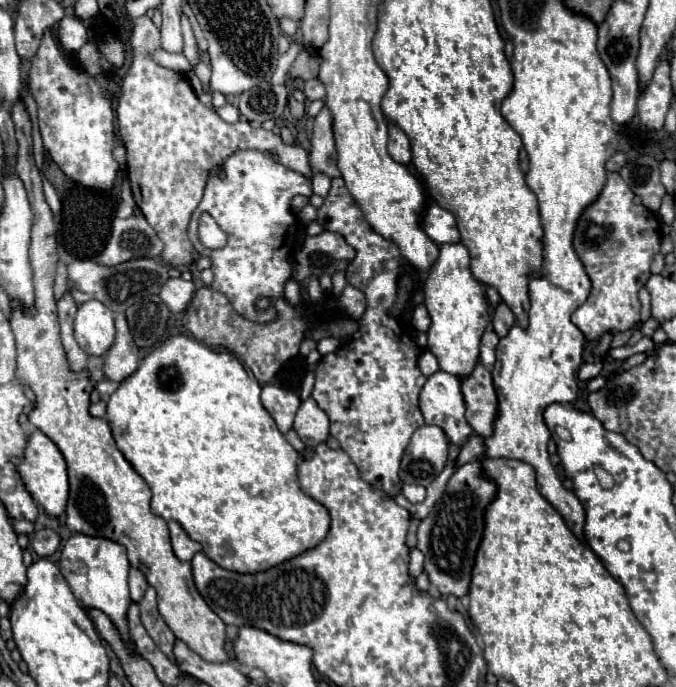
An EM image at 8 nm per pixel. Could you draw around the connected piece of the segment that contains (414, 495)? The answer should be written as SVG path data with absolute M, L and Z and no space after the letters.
M404 485L404 487L402 487L402 493L404 493L404 497L406 497L410 503L420 503L420 501L424 501L424 497L426 497L426 489L420 487L420 485Z

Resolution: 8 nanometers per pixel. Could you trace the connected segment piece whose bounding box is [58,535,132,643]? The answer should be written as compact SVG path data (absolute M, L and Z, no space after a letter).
M72 535L66 545L62 547L60 555L60 573L64 575L66 583L74 591L76 599L86 609L98 609L110 617L114 627L120 633L124 643L132 643L130 627L126 619L126 611L130 605L130 591L128 591L128 557L124 547L118 543L108 543L108 539L92 539L86 535Z

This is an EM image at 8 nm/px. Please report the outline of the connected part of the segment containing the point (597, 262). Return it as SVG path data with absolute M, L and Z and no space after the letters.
M608 173L606 187L582 213L574 233L574 249L592 281L592 293L586 303L574 311L572 323L588 341L598 341L604 333L616 335L628 331L640 321L638 291L648 281L650 263L660 251L660 223L654 213L644 205L632 203L632 199L634 193L624 179L620 179L618 173Z

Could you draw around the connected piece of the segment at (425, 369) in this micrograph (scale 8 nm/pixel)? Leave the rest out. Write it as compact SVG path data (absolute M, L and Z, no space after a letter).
M424 351L424 353L422 353L422 357L420 357L420 371L422 371L426 377L430 377L432 373L438 371L438 361L434 359L434 355L432 355L430 351Z

